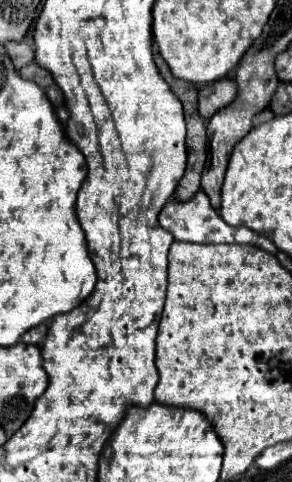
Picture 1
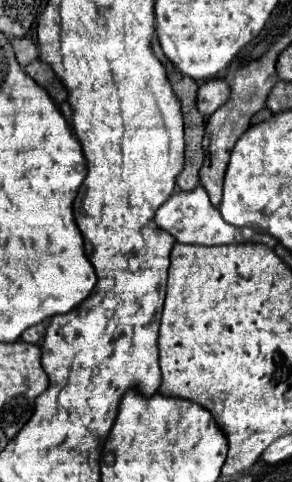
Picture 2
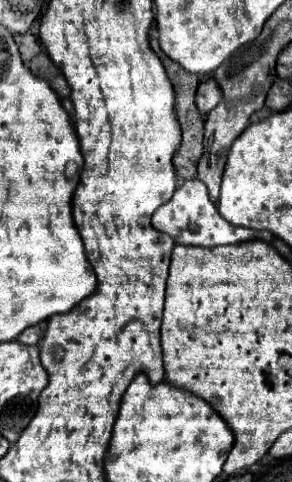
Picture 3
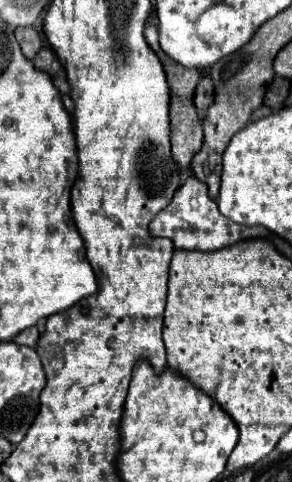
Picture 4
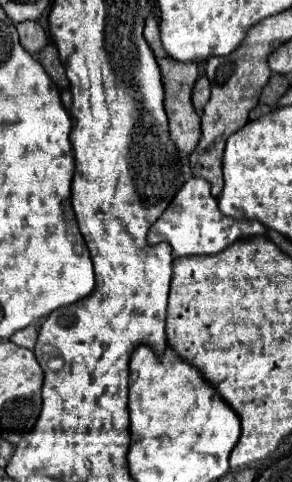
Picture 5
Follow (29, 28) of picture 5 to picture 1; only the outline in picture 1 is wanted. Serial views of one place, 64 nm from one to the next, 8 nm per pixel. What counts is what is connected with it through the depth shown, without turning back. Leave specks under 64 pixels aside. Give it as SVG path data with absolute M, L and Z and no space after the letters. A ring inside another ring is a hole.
M8 42L4 46L6 46L8 54L12 56L12 62L14 62L16 70L24 68L26 64L30 64L34 60L34 50L26 42Z

